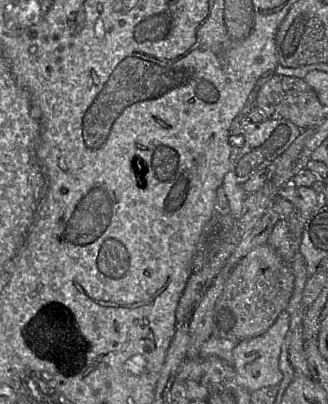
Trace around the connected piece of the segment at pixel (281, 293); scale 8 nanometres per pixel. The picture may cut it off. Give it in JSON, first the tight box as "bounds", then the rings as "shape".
{"bounds":[212,244,295,341],"shape":[[[265,244],[254,248],[232,269],[226,281],[223,293],[218,298],[215,305],[212,321],[212,335],[218,338],[230,339],[232,341],[241,341],[264,334],[275,323],[278,316],[282,312],[286,311],[294,290],[294,280],[295,278],[291,268],[272,247],[270,247],[268,244]]]}

